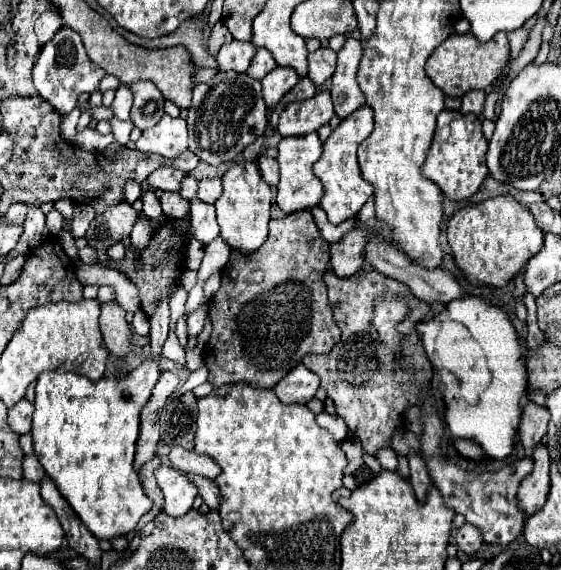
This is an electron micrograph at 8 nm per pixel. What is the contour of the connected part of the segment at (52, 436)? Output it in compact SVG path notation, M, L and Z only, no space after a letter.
M179 285L163 289L163 297L155 309L157 313L149 319L151 329L157 329L157 337L151 333L151 353L131 375L93 383L87 377L55 369L43 371L37 379L31 427L33 451L47 477L53 479L59 493L97 539L109 541L131 533L139 519L153 507L133 467L133 455L139 437L139 411L149 401L161 375L157 359L169 333L169 301L177 289Z

